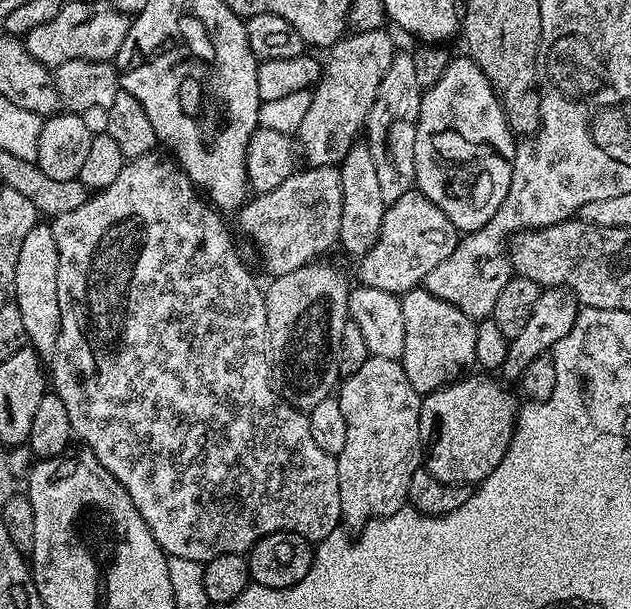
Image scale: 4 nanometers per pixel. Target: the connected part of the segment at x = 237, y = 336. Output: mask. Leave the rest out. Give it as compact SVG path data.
M153 151L141 157L131 158L125 164L124 170L118 175L118 179L114 179L114 183L110 183L110 187L99 190L95 195L89 196L88 201L82 203L82 207L77 207L74 211L66 211L66 215L58 215L51 222L51 227L54 231L54 243L58 243L58 307L62 315L62 323L58 331L58 343L50 358L51 388L62 399L62 403L66 403L66 415L70 415L73 434L79 440L81 437L84 440L81 442L94 454L98 459L98 463L102 463L102 467L106 467L106 471L110 471L110 475L114 475L114 479L118 479L118 483L122 483L122 487L126 487L134 507L138 507L138 515L142 515L146 527L150 527L150 535L154 535L156 542L164 548L164 552L169 557L181 556L183 559L192 559L203 563L214 559L218 555L226 555L227 553L247 554L255 541L259 541L260 538L271 533L281 531L297 533L298 536L306 538L310 543L319 543L322 539L333 536L337 532L336 524L339 526L342 521L340 516L340 496L338 495L336 457L331 453L322 451L322 447L318 447L318 443L314 443L314 435L310 435L310 423L308 422L307 412L289 405L280 396L271 382L272 367L268 355L268 328L266 327L264 289L262 285L259 285L252 278L251 271L240 262L240 257L236 254L236 245L228 238L227 227L220 222L221 214L197 192L192 180L184 174L183 169L176 164L175 160L169 159L167 156L164 156L165 158L159 157L158 154L159 152Z

